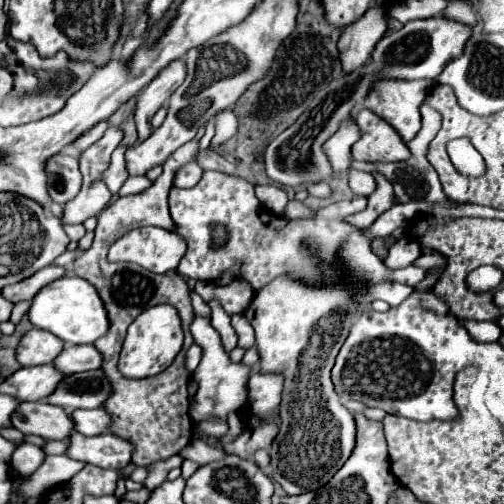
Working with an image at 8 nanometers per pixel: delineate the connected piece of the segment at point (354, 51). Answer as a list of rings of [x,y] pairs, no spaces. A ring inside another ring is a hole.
[[[371,7],[359,21],[349,25],[339,37],[339,55],[343,73],[355,71],[355,67],[363,67],[367,59],[371,59],[371,51],[375,43],[383,37],[387,29],[387,13],[383,7]]]

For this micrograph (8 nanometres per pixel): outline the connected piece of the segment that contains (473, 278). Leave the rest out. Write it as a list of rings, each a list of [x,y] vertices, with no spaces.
[[[485,265],[485,267],[477,267],[475,271],[469,273],[467,283],[471,291],[487,291],[487,289],[495,289],[499,287],[503,281],[503,271],[499,267],[493,265]]]

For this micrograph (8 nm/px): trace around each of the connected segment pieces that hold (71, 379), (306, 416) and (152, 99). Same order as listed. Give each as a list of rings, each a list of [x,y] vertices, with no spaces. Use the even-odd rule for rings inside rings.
[[[101,369],[65,375],[57,389],[45,399],[63,409],[97,409],[109,397],[111,385]]]
[[[279,277],[263,287],[245,311],[247,321],[255,329],[261,371],[279,373],[285,377],[279,405],[279,431],[271,443],[269,455],[273,479],[281,483],[287,495],[299,495],[323,487],[343,467],[355,447],[355,421],[341,405],[341,397],[331,383],[331,367],[335,365],[335,357],[347,339],[351,323],[357,315],[355,309],[355,301],[343,287],[311,289],[303,283],[297,283],[295,279]]]
[[[177,59],[171,65],[167,65],[145,89],[139,91],[135,111],[133,111],[137,131],[139,131],[139,141],[149,137],[151,133],[149,119],[159,111],[163,103],[169,101],[169,97],[183,83],[183,79],[185,79],[185,63]]]

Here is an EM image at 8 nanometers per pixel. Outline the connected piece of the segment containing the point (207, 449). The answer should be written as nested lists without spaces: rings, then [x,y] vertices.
[[[191,439],[191,443],[187,443],[187,447],[183,447],[183,451],[179,453],[183,459],[191,459],[199,465],[207,465],[215,459],[225,457],[225,451],[211,447],[209,443],[205,443],[203,439]]]

